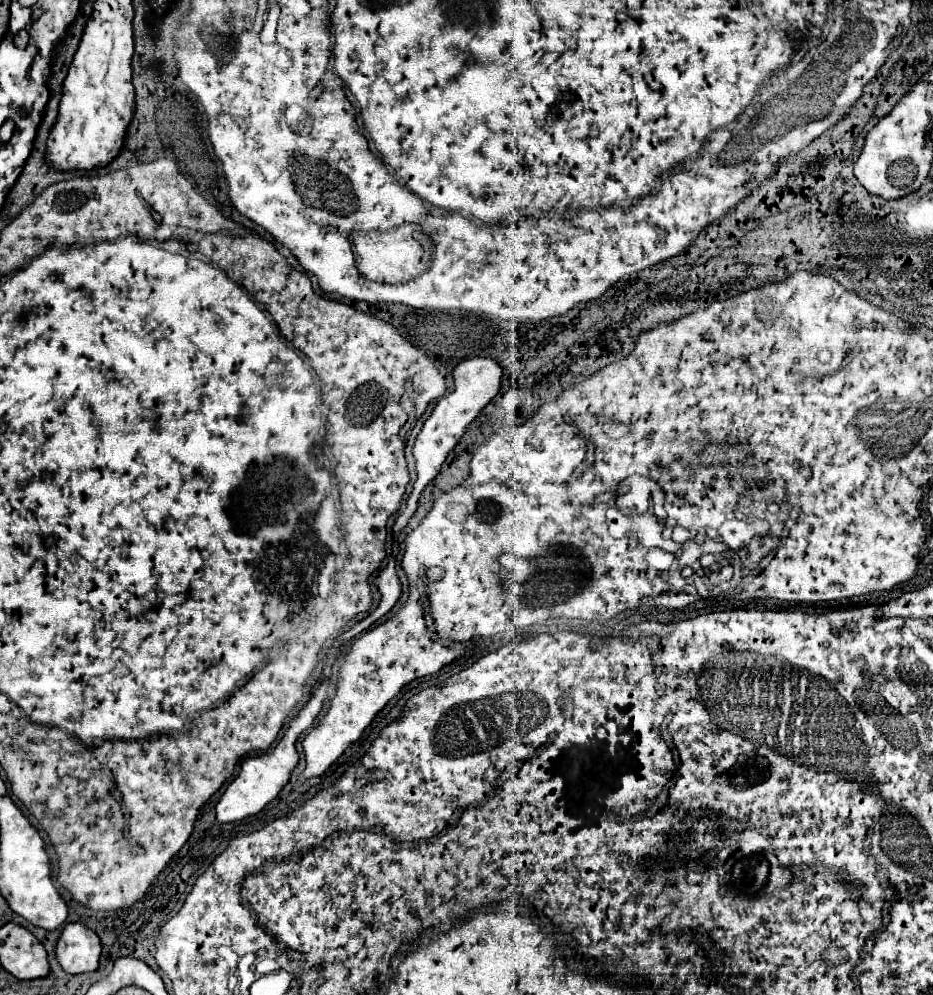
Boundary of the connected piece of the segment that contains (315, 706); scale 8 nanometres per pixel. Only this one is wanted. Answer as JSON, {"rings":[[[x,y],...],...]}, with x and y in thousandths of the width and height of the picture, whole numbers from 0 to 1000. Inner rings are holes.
{"rings":[[[353,685],[344,686],[337,693],[335,701],[325,710],[318,721],[312,725],[310,733],[305,735],[303,743],[299,745],[299,749],[295,753],[290,753],[288,757],[282,757],[278,761],[267,761],[258,767],[256,779],[243,789],[237,805],[233,807],[233,825],[235,827],[252,827],[252,825],[260,825],[269,819],[275,819],[286,807],[290,807],[299,799],[299,795],[310,785],[310,777],[314,775],[314,771],[320,765],[320,759],[318,759],[318,753],[316,753],[318,741],[335,729],[335,725],[338,725],[347,708],[346,705],[350,702],[352,690]]]}

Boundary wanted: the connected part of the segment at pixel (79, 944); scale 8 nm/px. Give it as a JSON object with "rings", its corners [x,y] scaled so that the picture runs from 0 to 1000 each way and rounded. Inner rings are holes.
{"rings":[[[74,928],[70,930],[61,946],[59,958],[65,972],[76,980],[104,976],[106,962],[108,962],[108,946],[91,930]]]}

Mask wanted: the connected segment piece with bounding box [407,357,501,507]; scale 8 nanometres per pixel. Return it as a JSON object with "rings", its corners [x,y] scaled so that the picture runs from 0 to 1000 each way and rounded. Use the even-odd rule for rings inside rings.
{"rings":[[[507,359],[507,361],[498,361],[494,363],[488,373],[486,373],[486,381],[488,381],[488,393],[483,397],[477,397],[468,403],[466,411],[462,413],[462,417],[458,419],[458,423],[453,425],[451,435],[445,441],[443,447],[443,457],[447,463],[447,481],[443,487],[443,493],[436,502],[436,510],[445,510],[449,497],[453,495],[453,491],[468,479],[468,475],[473,473],[475,463],[479,461],[481,453],[492,445],[492,441],[496,439],[501,427],[516,415],[516,411],[535,395],[535,387],[537,387],[537,369],[524,361],[524,359]]]}

